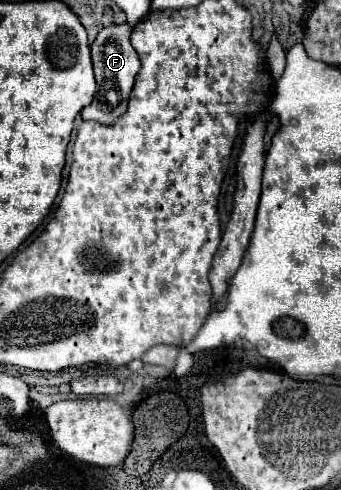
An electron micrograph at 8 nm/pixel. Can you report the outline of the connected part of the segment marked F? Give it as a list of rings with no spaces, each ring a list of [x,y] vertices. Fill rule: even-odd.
[[[114,24],[114,26],[102,28],[102,32],[96,36],[90,48],[92,48],[94,76],[96,76],[96,96],[94,96],[94,102],[82,110],[82,118],[102,122],[102,124],[114,124],[128,108],[132,84],[140,70],[138,54],[130,44],[130,26]]]

